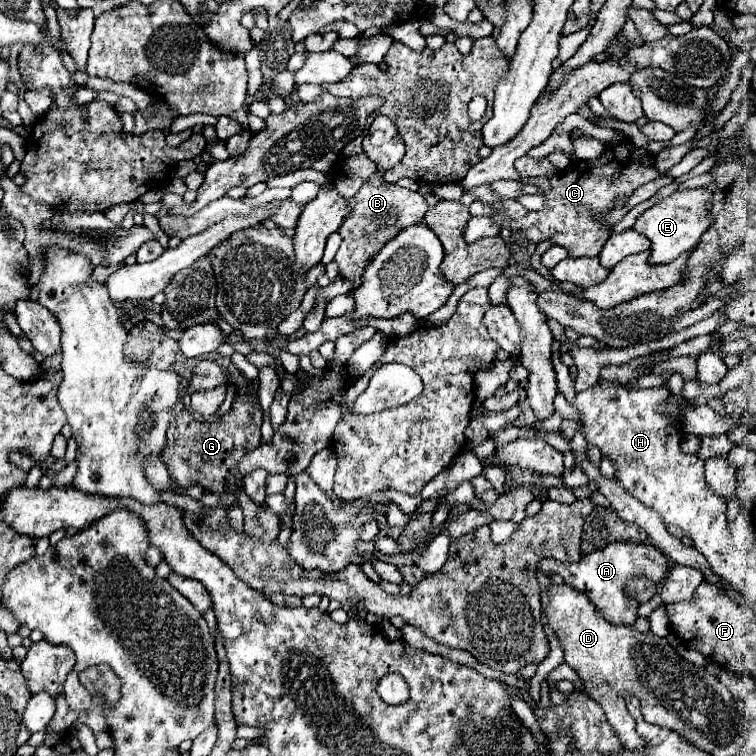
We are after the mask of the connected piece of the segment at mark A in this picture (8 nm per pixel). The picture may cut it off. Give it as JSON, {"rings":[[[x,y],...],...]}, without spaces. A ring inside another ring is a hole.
{"rings":[[[612,542],[604,546],[602,550],[596,550],[592,554],[582,556],[578,564],[572,562],[558,562],[554,558],[542,558],[538,562],[538,568],[544,570],[544,574],[560,574],[566,584],[572,588],[588,594],[590,602],[596,606],[598,614],[613,624],[634,624],[638,618],[638,600],[626,594],[626,582],[628,578],[650,578],[650,582],[660,582],[668,572],[668,560],[666,556],[648,544],[626,544],[626,542]]]}

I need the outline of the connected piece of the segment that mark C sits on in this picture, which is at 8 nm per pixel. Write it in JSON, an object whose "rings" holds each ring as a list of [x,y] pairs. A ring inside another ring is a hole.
{"rings":[[[630,140],[604,144],[604,152],[596,160],[576,160],[570,168],[556,170],[550,180],[550,192],[544,194],[544,208],[528,212],[522,220],[506,222],[512,234],[522,240],[540,244],[548,240],[554,246],[568,250],[570,258],[598,256],[606,240],[610,238],[610,226],[600,220],[616,208],[616,200],[630,196],[638,186],[658,178],[660,172],[654,166],[654,156],[648,148],[638,148]]]}

